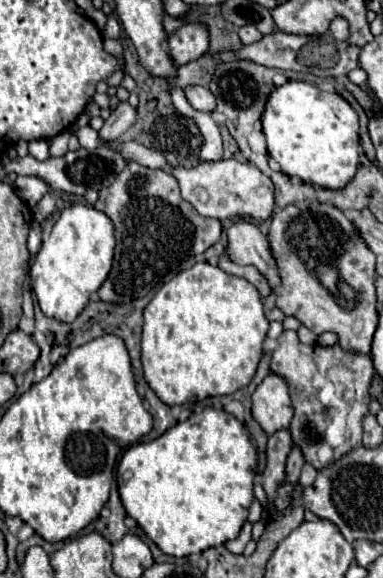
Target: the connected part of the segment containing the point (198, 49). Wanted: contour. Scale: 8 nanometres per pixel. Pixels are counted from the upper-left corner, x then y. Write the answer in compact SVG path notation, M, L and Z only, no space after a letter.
M201 22L183 24L169 36L167 48L177 66L189 64L209 50L209 30Z

